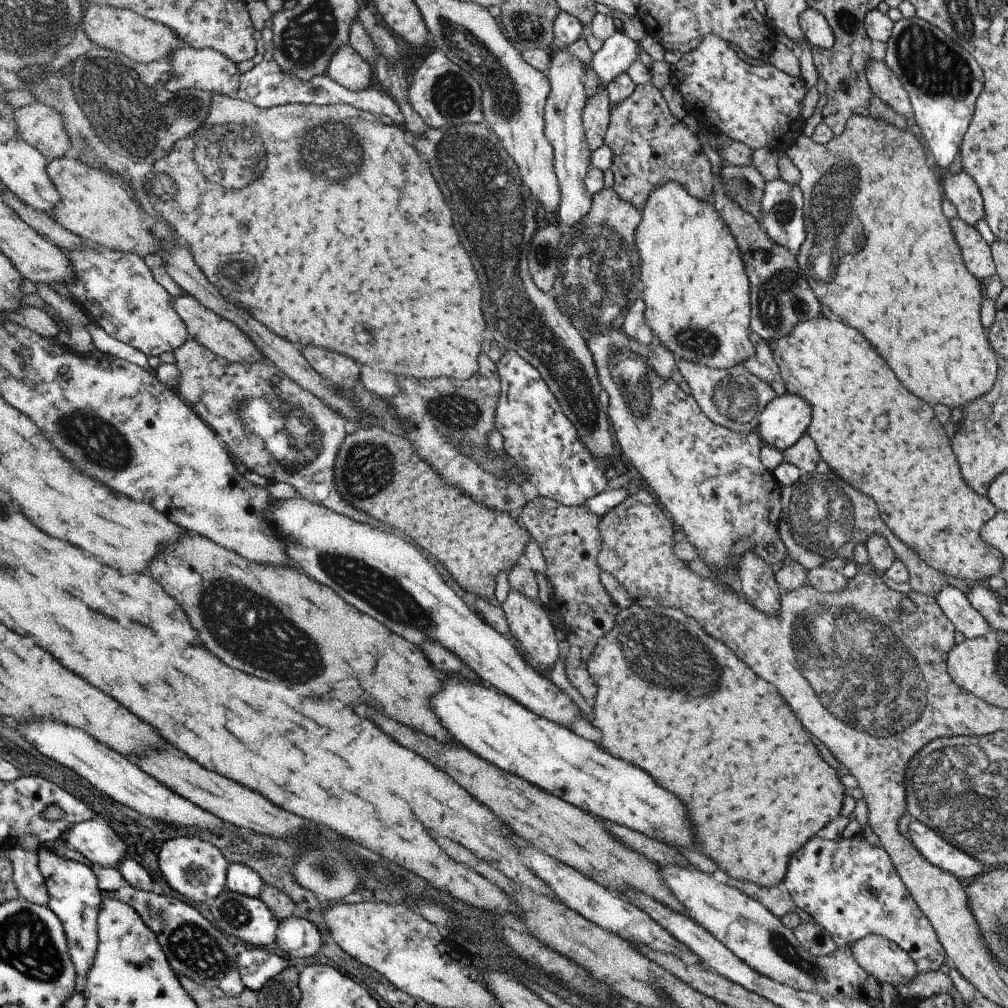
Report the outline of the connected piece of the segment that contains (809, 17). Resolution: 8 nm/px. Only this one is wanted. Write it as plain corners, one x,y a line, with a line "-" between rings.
807,7
799,16
799,23
805,38
812,46
829,49
835,41
832,29
824,15
812,7

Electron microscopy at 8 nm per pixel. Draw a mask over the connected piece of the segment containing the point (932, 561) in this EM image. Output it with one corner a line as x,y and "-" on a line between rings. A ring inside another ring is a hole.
816,316
813,319
803,323
798,323
794,330
784,338
770,342
771,349
774,352
774,358
779,368
779,376
784,380
786,389
789,393
800,395
811,404
811,423
807,428
807,432
816,443
817,449
821,454
821,458
828,464
829,468
850,486
858,488
860,492
864,492
866,496
872,496
874,502
878,504
880,510
880,518
884,520
885,525
906,545
917,552
917,555
923,561
926,561
932,568
943,572
947,577
956,577
967,580
970,583
985,583
991,576
998,575
1002,572
1005,565
1003,554
986,541
982,540
982,527
992,518
997,508
987,495
976,494
962,478
960,474
960,466
956,462
956,456
952,452
950,446
950,438
944,432
944,426
938,422
938,418
934,416
932,408
922,402
920,398
916,398
912,392
908,392
896,378
896,374
890,370
890,366
886,364
884,358
880,358
880,354
874,350
874,346
870,346
870,342
866,342
866,338
862,334
858,334
858,330
854,330
852,326
846,326
844,322
840,322
838,318
826,318
824,316
-
878,416
886,416
888,426
886,428
878,428
876,426
876,418

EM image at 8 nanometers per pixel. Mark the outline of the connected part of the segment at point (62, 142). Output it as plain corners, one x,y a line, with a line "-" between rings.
34,102
15,113
20,138
37,147
46,158
57,159
72,152
63,114
53,106

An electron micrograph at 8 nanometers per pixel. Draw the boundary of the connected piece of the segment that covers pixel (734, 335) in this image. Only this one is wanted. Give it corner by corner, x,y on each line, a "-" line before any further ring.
666,181
655,186
641,206
641,219
634,230
640,260
640,290
645,302
647,325
654,336
677,359
727,369
755,353
750,340
750,285
744,261
729,226
712,200
692,196
680,183

